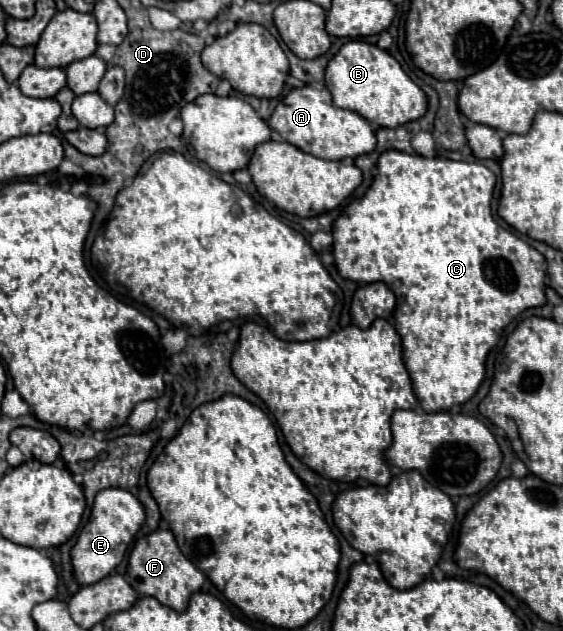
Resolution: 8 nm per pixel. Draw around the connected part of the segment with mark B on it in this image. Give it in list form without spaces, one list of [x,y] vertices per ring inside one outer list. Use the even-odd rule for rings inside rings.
[[[349,41],[327,65],[325,85],[333,95],[333,105],[355,111],[379,127],[401,127],[427,113],[427,95],[401,69],[397,59],[365,41]]]

